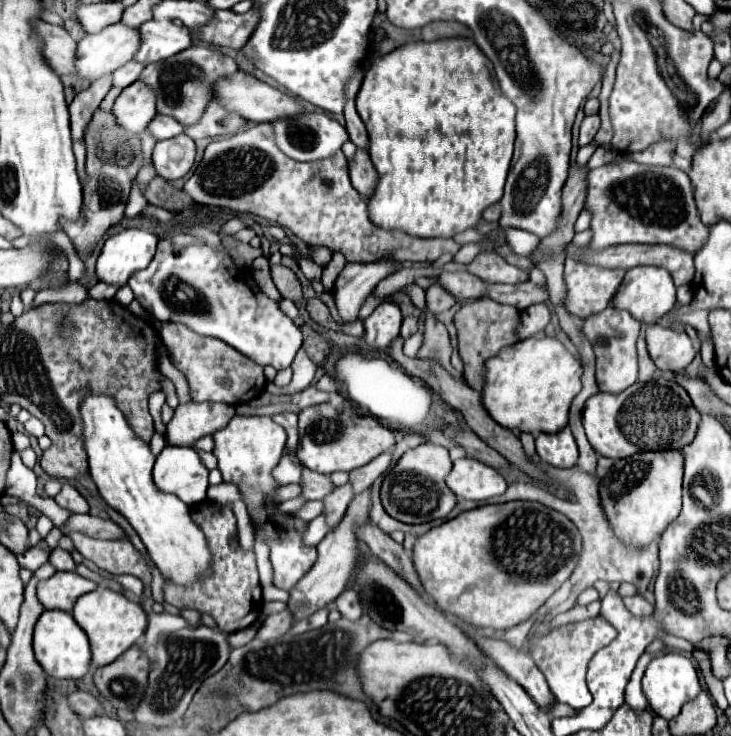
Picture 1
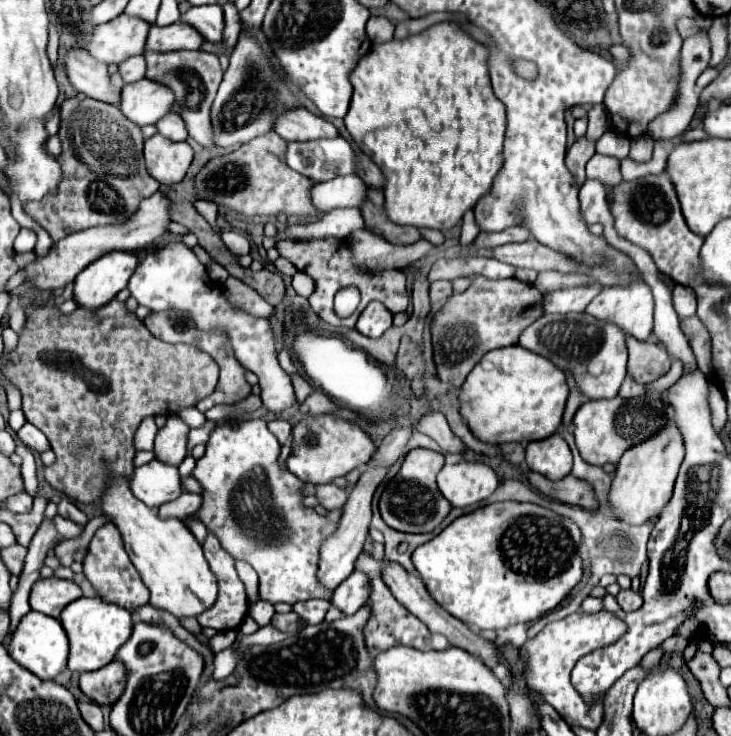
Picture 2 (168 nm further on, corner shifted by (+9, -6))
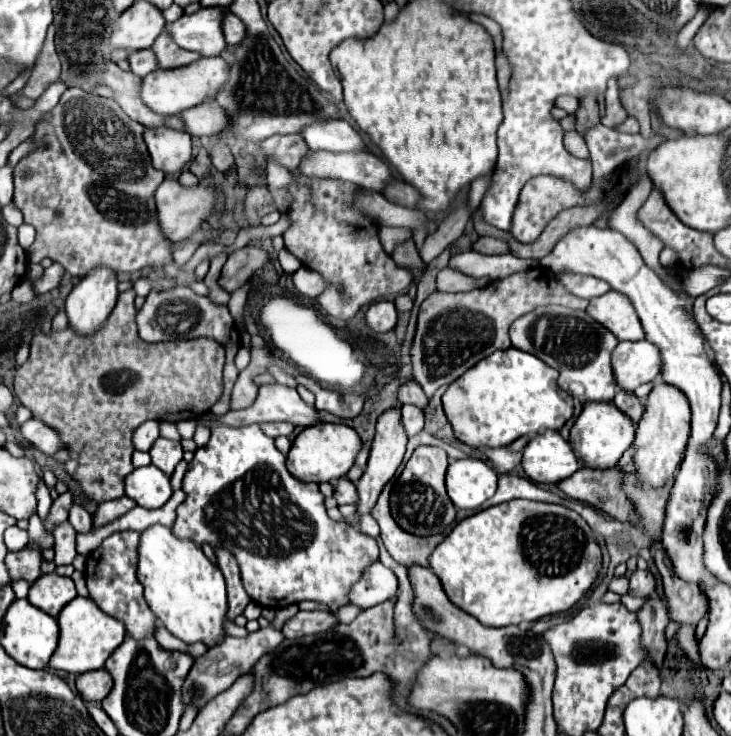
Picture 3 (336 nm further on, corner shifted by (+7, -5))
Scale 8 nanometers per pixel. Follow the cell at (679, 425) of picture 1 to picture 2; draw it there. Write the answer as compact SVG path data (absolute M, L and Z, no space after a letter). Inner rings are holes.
M646 394L642 398L628 398L628 400L616 396L612 400L584 402L578 408L572 422L580 456L594 466L604 466L606 462L616 464L628 448L652 438L660 428L666 426L666 420L668 420L666 408L668 404L662 398L652 394Z

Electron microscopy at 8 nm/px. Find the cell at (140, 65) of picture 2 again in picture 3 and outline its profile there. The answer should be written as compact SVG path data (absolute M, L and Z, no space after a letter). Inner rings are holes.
M152 49L134 51L134 53L130 53L128 61L130 61L132 73L136 73L138 77L146 77L150 71L158 69L158 59L156 59L156 55L154 55Z

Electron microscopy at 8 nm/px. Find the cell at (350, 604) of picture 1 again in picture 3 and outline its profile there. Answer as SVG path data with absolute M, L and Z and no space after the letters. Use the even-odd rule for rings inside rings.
M376 561L372 567L366 569L362 579L352 587L350 601L358 607L374 607L390 597L394 597L398 591L398 579L396 575L384 567L380 561Z

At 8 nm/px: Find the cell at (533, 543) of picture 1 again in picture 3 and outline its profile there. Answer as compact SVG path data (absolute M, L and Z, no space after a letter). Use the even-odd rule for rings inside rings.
M514 499L460 521L430 555L430 569L440 577L454 605L474 615L486 627L506 627L522 621L538 621L574 607L602 569L602 549L590 525L576 511L564 505Z

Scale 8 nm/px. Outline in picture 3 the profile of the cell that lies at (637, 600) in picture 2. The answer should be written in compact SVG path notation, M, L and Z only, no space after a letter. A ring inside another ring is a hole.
M636 569L632 575L630 575L630 595L636 595L636 597L648 597L656 591L656 577L646 569L646 571L640 571Z

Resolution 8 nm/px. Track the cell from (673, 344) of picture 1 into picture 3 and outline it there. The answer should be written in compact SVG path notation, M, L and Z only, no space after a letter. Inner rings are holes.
M622 341L612 355L616 385L632 393L638 385L654 381L660 375L660 353L648 341Z

